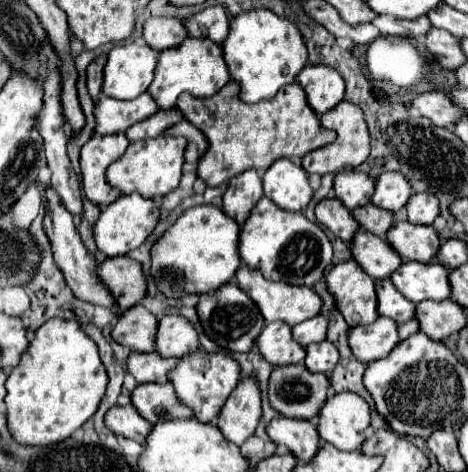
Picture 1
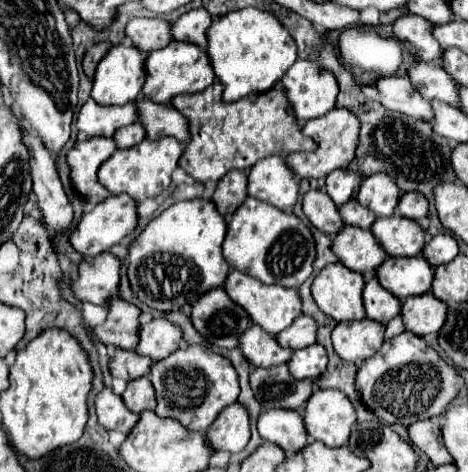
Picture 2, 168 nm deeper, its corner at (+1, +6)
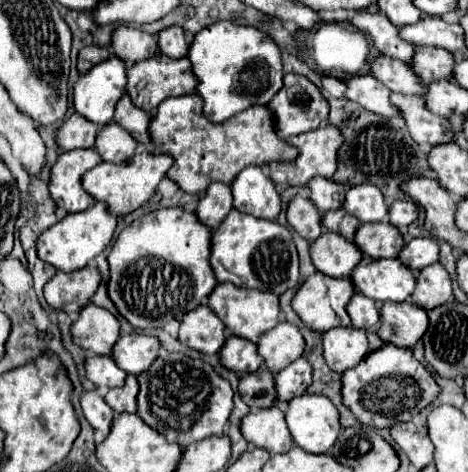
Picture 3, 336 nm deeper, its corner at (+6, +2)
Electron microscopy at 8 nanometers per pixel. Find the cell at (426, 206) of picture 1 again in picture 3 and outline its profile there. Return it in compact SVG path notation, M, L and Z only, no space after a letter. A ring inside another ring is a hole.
M397 200L389 206L389 222L397 228L405 228L411 222L417 220L417 204L415 202L405 202L405 200Z

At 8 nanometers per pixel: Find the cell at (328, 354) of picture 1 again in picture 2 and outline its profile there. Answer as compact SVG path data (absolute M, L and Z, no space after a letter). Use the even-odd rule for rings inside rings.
M312 344L310 348L294 352L288 362L288 368L296 380L306 380L306 378L316 380L326 370L326 362L328 362L326 350L320 344Z

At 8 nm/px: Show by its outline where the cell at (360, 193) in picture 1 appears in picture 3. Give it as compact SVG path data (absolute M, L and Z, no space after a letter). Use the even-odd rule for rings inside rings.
M317 176L309 182L309 188L311 188L311 200L321 212L335 210L335 208L343 206L345 192L347 192L345 184Z

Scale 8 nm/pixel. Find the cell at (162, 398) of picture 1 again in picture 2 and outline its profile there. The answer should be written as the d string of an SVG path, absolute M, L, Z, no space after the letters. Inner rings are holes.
M148 376L128 382L126 390L122 392L122 400L130 412L140 414L142 410L154 410L154 388Z

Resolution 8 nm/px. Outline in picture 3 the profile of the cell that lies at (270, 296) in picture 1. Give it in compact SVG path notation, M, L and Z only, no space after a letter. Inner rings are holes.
M221 282L211 292L207 304L217 312L217 316L225 322L225 326L235 336L243 336L251 342L257 342L265 332L269 332L271 328L275 328L281 322L279 296L273 292L257 292L253 288L237 288L235 284Z

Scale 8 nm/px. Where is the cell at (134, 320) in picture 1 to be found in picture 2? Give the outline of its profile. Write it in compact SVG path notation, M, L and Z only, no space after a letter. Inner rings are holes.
M114 296L108 300L106 320L94 328L94 334L106 346L112 344L122 350L134 350L138 344L138 328L140 328L138 316L140 310L134 304Z

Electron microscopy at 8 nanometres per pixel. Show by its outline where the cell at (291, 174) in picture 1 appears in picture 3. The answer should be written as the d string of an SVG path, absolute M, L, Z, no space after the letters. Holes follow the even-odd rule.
M249 166L237 174L231 184L233 206L257 218L277 220L281 212L281 196L275 190L273 180L261 166Z

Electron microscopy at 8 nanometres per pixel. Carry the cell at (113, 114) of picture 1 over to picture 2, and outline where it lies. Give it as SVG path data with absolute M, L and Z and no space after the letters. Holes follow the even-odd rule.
M88 100L76 120L76 128L82 136L94 138L94 136L112 136L120 126L132 124L138 120L136 104L126 104L122 108L98 108L92 100Z

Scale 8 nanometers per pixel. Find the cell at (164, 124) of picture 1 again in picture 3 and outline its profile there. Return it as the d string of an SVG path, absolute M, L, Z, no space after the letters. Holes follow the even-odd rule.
M115 122L105 126L105 130L97 136L97 142L95 142L95 150L101 154L101 158L113 164L121 164L129 160L135 154L135 148L137 148L137 142L133 140L133 136L129 136L129 132L125 132Z

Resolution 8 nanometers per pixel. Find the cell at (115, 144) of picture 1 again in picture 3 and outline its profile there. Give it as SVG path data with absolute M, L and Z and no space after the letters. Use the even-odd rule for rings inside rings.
M81 148L63 152L51 170L51 196L57 206L67 212L81 212L93 204L93 198L85 192L81 176L101 164L101 156L95 148Z

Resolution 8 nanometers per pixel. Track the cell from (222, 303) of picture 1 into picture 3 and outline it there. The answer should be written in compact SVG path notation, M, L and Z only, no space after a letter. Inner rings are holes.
M201 304L201 308L183 316L179 340L201 354L217 354L225 344L225 330L221 318L207 304Z

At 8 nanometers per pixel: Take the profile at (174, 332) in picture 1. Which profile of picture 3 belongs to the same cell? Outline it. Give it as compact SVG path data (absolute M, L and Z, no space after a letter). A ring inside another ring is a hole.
M129 334L129 336L121 336L111 356L121 370L137 376L145 372L145 368L149 368L153 360L159 358L159 350L161 350L161 342L157 338L145 334Z

